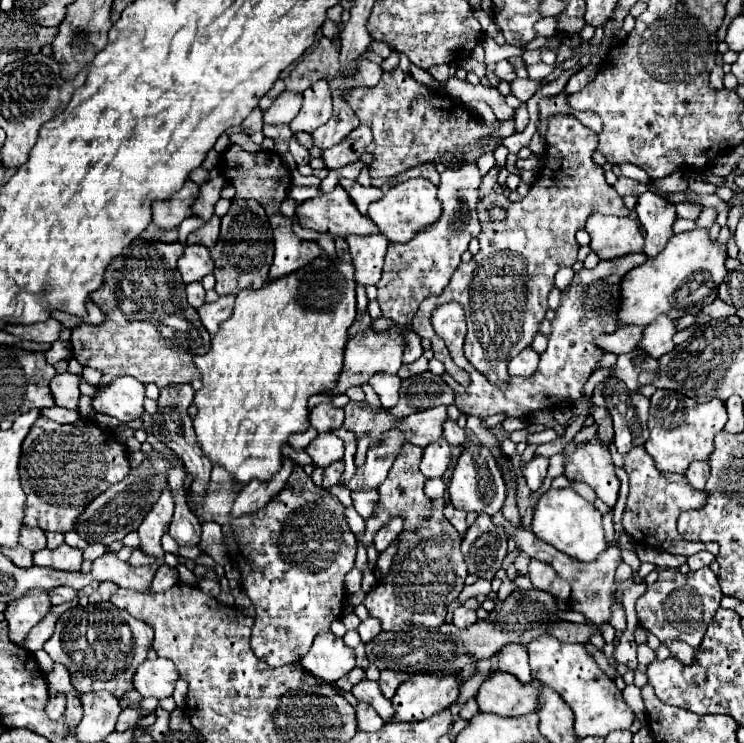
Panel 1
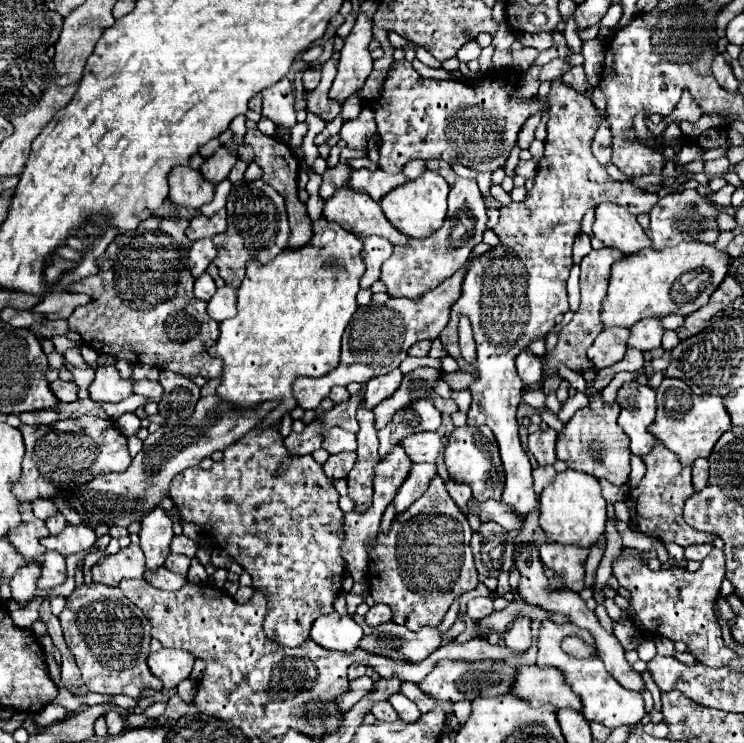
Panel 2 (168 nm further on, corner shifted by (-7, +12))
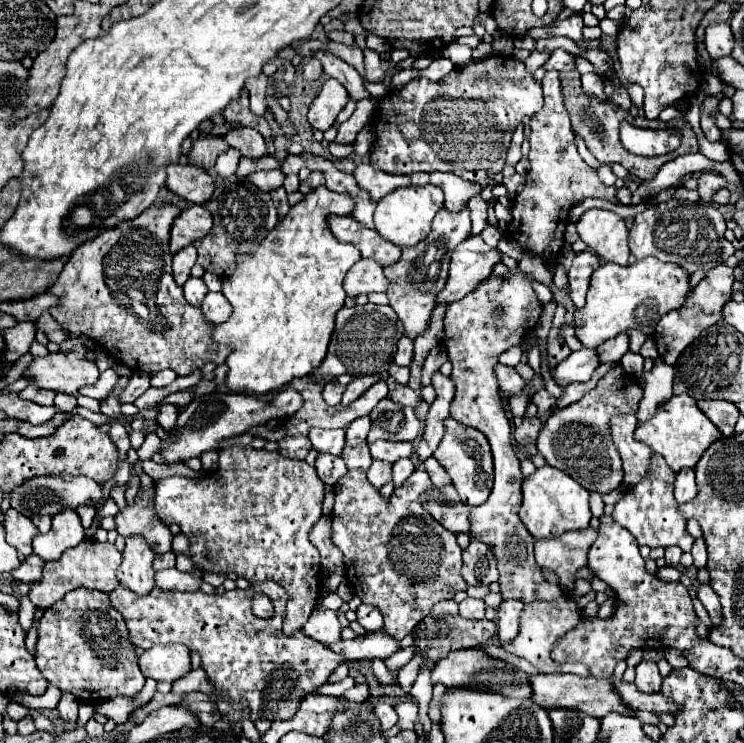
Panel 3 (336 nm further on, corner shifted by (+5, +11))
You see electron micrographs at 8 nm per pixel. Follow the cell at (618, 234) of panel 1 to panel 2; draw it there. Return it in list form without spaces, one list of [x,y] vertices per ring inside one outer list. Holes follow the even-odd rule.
[[[604,202],[596,208],[594,236],[606,246],[618,248],[626,256],[650,248],[650,240],[636,216],[612,202]]]

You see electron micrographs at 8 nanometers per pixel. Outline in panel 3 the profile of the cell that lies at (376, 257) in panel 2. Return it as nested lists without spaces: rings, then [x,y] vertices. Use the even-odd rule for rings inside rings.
[[[360,259],[352,269],[348,271],[344,279],[344,291],[352,297],[360,293],[372,293],[372,291],[386,291],[388,279],[382,273],[382,265],[376,265],[376,261]]]

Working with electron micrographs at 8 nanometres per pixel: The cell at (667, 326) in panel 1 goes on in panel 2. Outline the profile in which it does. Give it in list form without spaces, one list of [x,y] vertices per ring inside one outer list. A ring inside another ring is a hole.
[[[648,318],[648,320],[640,320],[638,324],[634,324],[630,328],[630,338],[628,338],[628,348],[636,348],[636,350],[654,350],[660,348],[660,340],[662,340],[662,326],[658,318]]]

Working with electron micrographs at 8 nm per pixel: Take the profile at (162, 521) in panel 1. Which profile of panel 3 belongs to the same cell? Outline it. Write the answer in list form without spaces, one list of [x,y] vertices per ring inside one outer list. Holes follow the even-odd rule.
[[[128,537],[124,547],[124,561],[116,571],[116,577],[124,587],[136,595],[148,595],[154,587],[154,561],[156,553],[142,537]]]

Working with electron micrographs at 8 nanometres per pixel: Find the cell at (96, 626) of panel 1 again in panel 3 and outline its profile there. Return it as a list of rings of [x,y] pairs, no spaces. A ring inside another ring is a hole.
[[[74,589],[44,611],[38,629],[36,665],[52,685],[84,703],[118,695],[136,697],[144,687],[144,675],[140,673],[124,617],[112,607],[108,593],[100,591]]]

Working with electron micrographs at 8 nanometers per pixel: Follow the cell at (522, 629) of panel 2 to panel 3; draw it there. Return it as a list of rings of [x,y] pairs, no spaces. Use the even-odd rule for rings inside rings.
[[[502,601],[498,607],[498,639],[500,643],[508,643],[518,633],[518,619],[524,603],[522,601]]]

